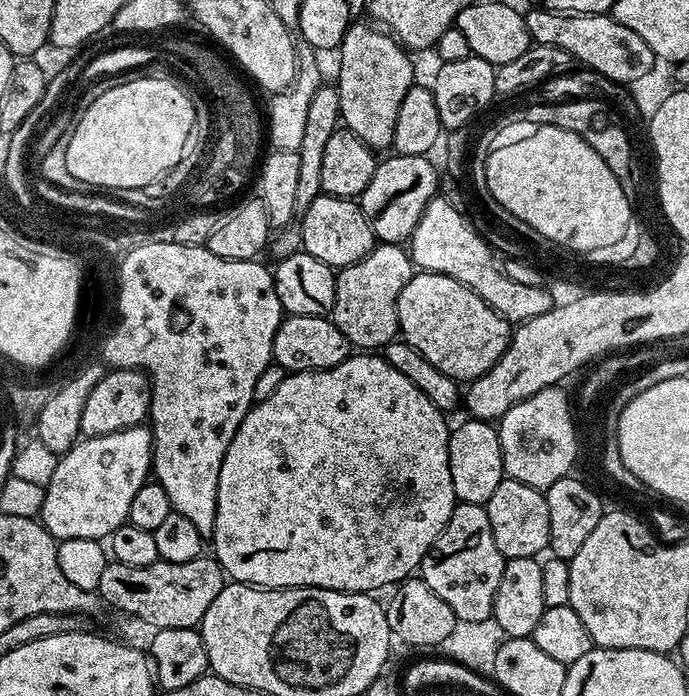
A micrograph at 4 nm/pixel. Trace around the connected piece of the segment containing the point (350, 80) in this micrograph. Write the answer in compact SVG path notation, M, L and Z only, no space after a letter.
M353 22L346 30L338 49L340 69L336 72L334 87L338 94L340 119L343 127L362 138L373 150L392 148L394 122L398 122L398 110L402 98L414 87L416 72L403 44L383 27L375 23Z

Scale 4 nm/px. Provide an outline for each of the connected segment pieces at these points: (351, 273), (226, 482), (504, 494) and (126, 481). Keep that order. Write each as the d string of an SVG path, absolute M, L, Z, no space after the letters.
M377 243L366 258L354 262L350 266L336 272L336 289L334 290L334 306L330 318L346 334L346 338L356 350L382 350L391 340L397 339L400 323L398 322L398 294L404 292L406 282L414 275L412 257L407 247L398 244Z
M353 354L347 356L342 362L338 362L338 366L330 366L324 372L294 372L283 378L285 380L278 381L276 389L265 400L260 398L253 403L252 409L246 414L246 418L242 418L242 422L222 458L222 470L218 474L218 506L210 537L211 547L212 544L216 547L214 559L218 561L221 568L235 583L251 584L257 588L325 588L339 592L367 592L372 594L377 591L375 588L384 588L387 584L399 585L419 569L425 554L430 550L430 546L438 538L438 534L442 534L446 522L450 522L450 514L456 509L458 503L454 482L451 481L450 462L448 461L450 424L444 421L447 420L445 413L439 412L434 406L434 402L430 402L430 398L426 398L426 394L422 394L422 390L418 390L418 386L414 386L414 382L410 382L410 378L398 374L398 370L394 370L394 366L387 364L383 355L380 354Z
M504 478L490 496L486 507L490 530L494 530L494 546L498 546L505 560L539 557L540 551L548 548L550 510L548 497L541 489L526 486L526 482Z
M137 426L118 430L114 434L81 438L73 444L69 452L59 457L53 477L44 489L45 500L42 502L38 519L57 541L70 538L103 541L111 536L114 530L118 530L118 526L126 523L134 494L146 483L151 472L152 433L147 427Z

